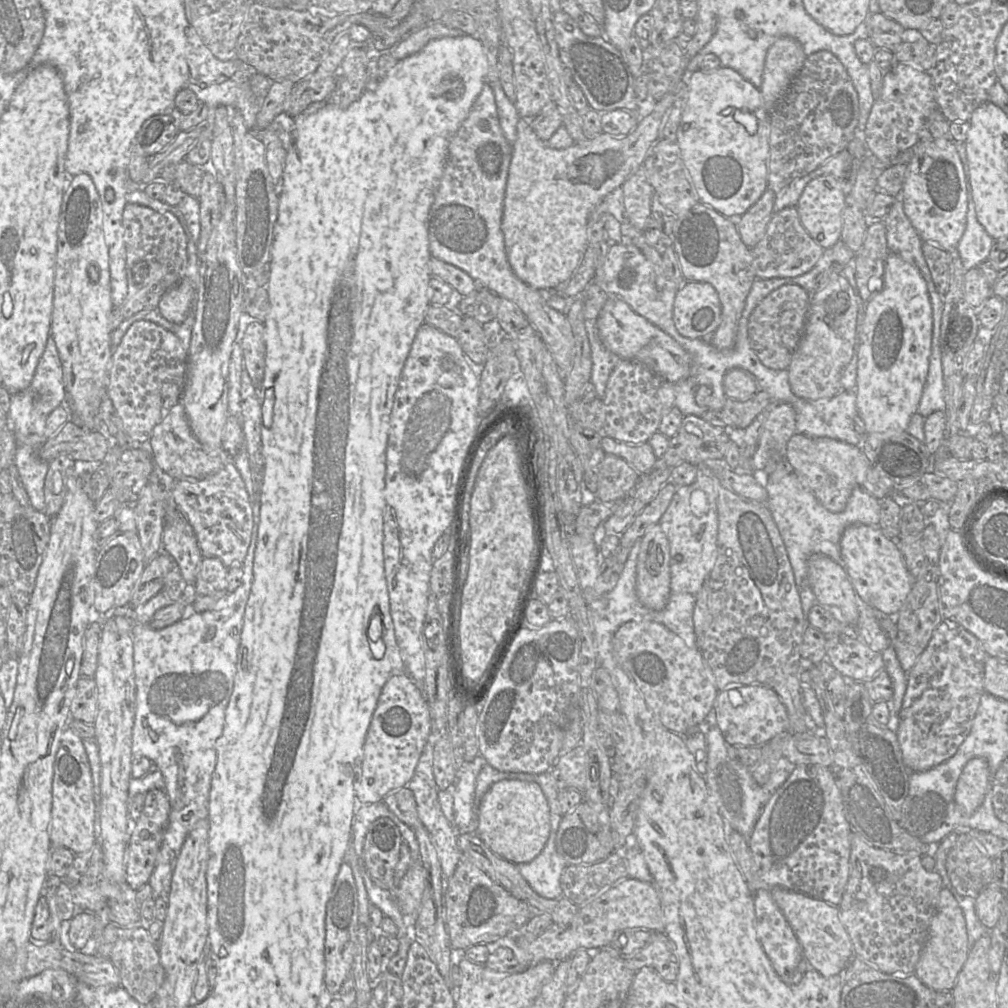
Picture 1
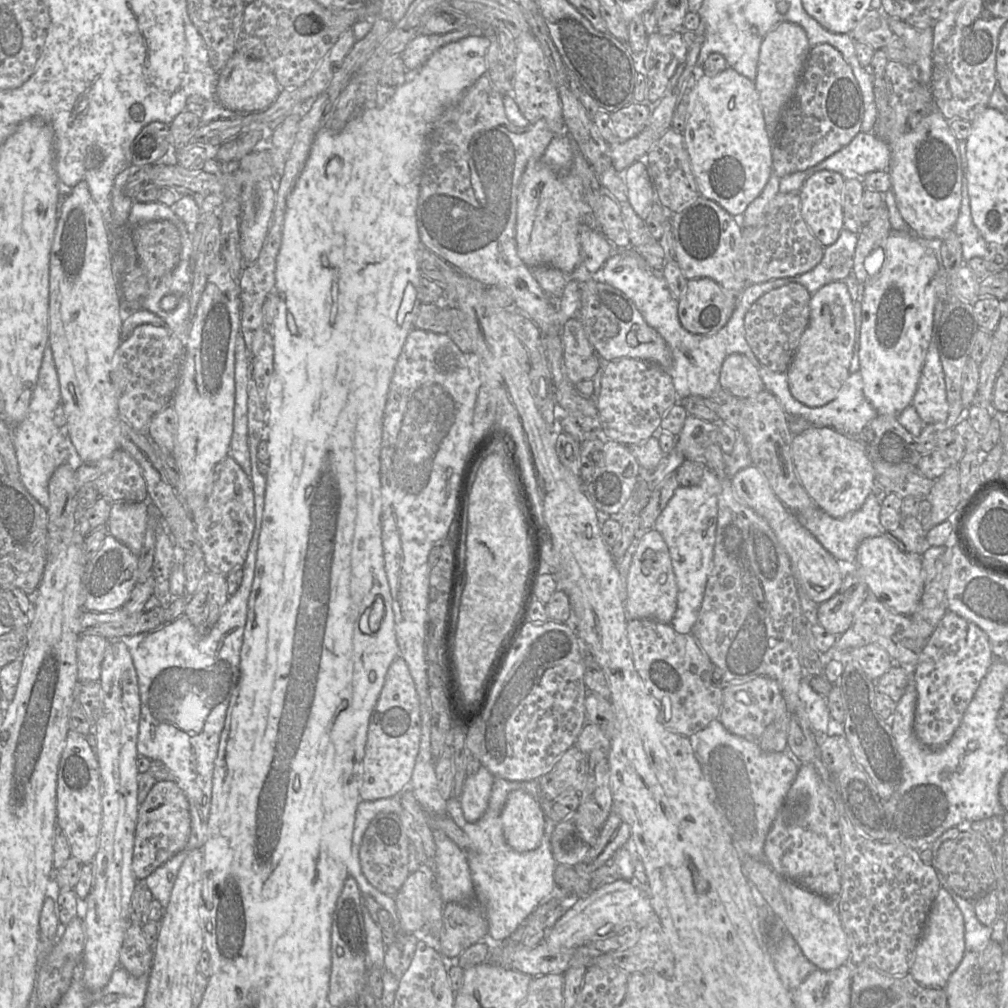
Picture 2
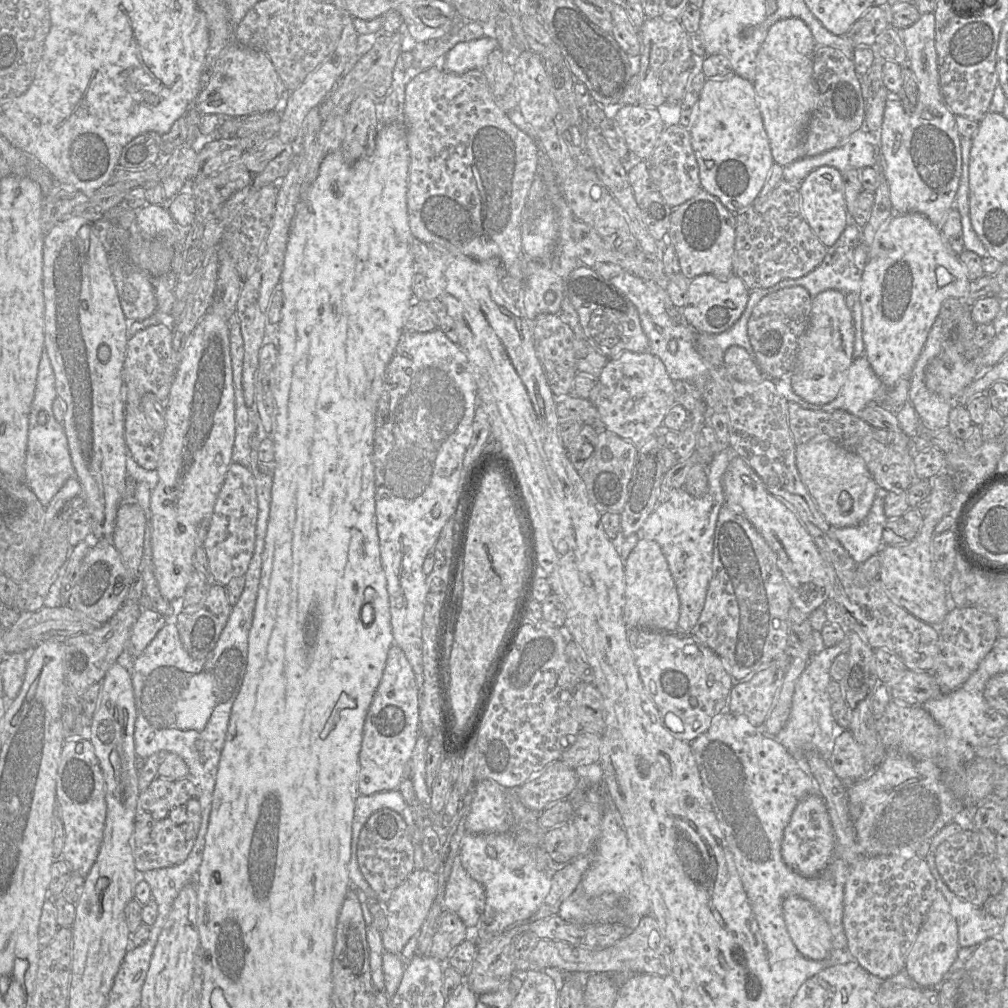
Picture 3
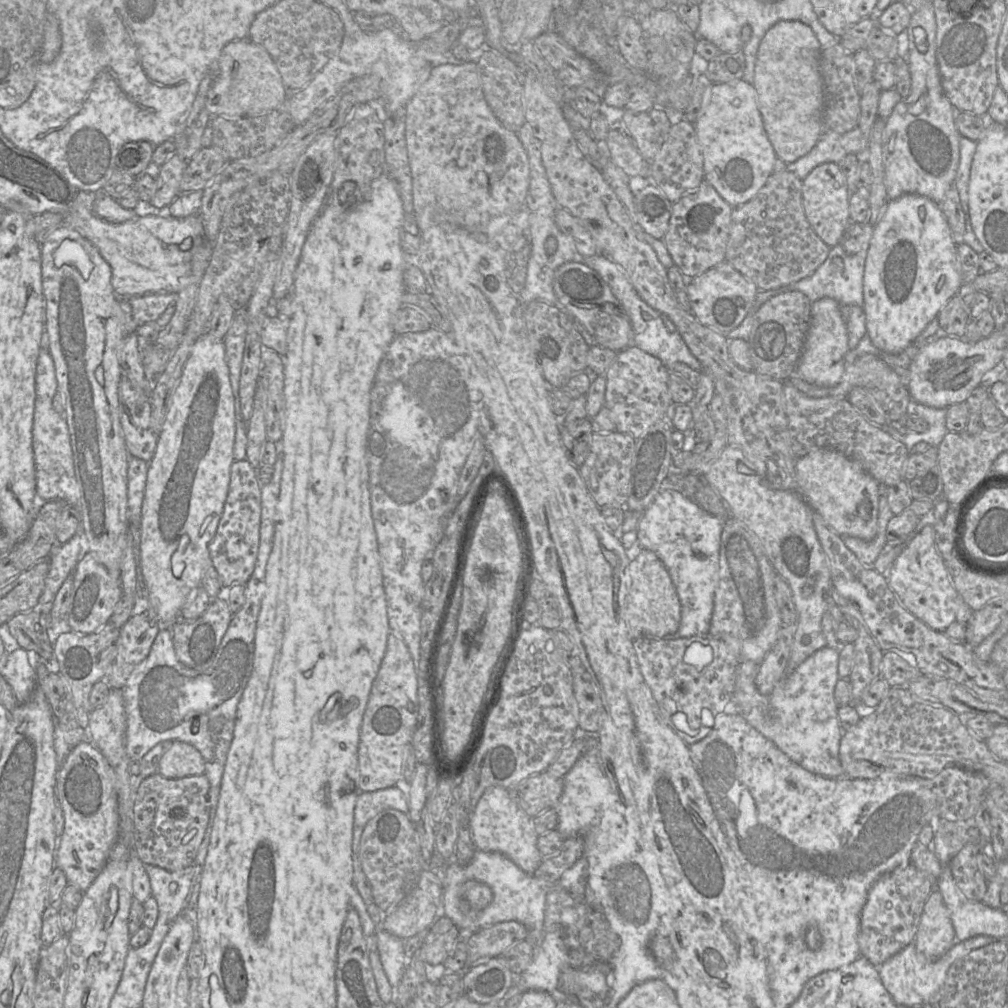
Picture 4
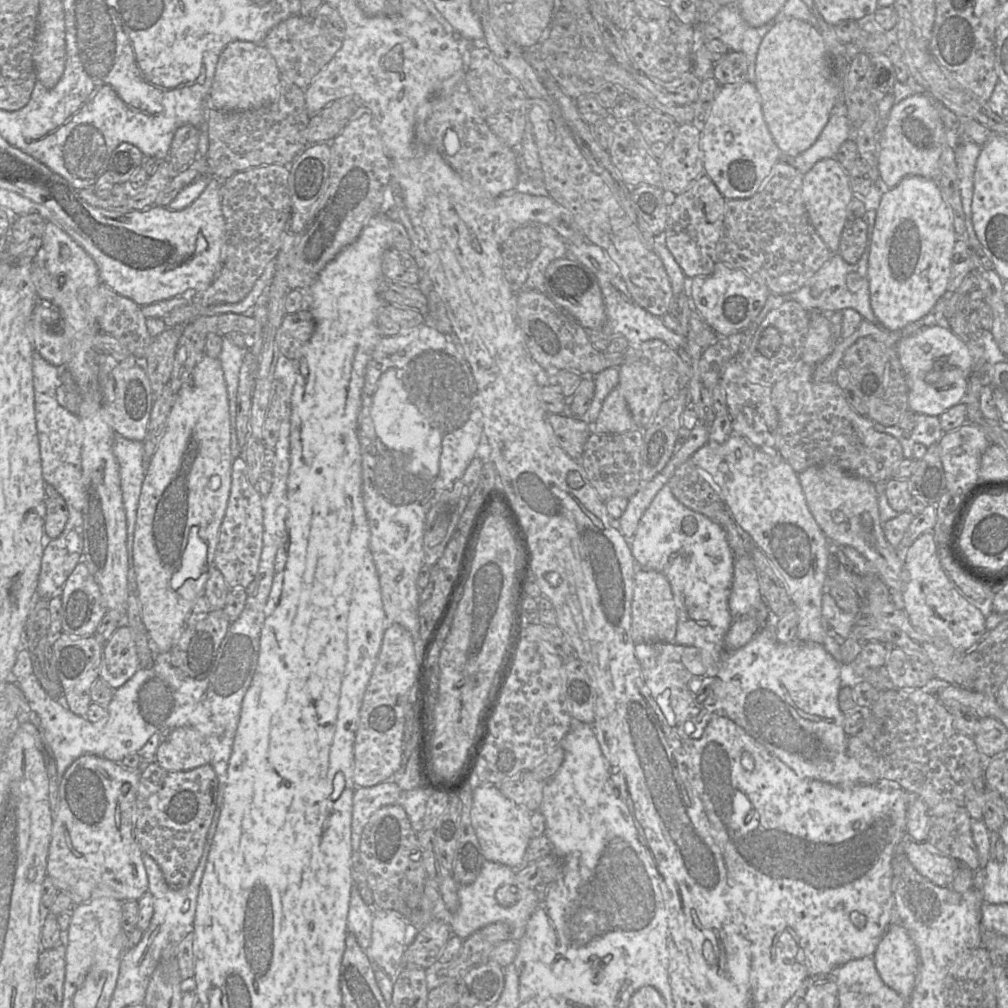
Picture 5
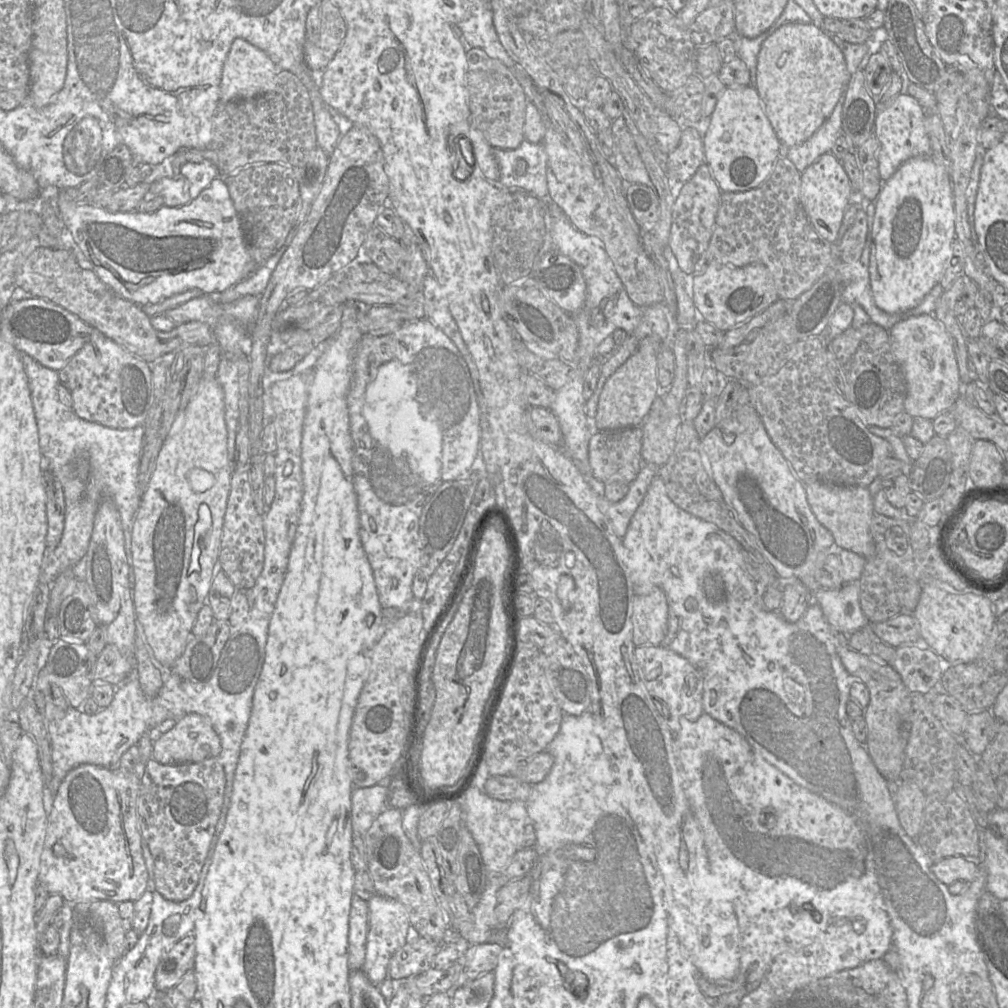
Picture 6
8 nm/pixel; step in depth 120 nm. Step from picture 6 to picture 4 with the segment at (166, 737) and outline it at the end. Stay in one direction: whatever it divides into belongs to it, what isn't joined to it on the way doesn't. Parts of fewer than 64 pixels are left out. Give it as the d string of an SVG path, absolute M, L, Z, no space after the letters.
M178 740L172 741L158 765L158 773L165 778L201 775L204 771L205 762L201 753L191 744Z

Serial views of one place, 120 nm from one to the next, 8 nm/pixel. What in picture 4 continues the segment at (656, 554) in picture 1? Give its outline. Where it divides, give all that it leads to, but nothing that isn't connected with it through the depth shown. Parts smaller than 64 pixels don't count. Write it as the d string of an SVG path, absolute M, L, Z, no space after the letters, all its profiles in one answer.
M642 549L638 556L629 562L628 569L629 593L627 597L627 624L632 631L633 640L638 637L672 637L680 626L681 604L666 566L653 551Z

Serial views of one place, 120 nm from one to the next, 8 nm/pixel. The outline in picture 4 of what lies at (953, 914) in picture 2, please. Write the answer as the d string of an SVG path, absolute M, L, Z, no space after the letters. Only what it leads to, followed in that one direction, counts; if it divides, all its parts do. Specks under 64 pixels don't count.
M935 887L926 900L913 941L916 950L929 960L942 957L955 943L949 911Z

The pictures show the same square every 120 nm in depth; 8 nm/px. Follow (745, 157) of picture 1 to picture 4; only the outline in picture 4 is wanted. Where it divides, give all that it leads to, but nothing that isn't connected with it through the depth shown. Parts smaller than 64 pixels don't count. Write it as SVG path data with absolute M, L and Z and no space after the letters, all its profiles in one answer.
M744 79L712 83L704 92L694 125L703 154L704 180L731 207L753 199L773 173L777 158L764 128L753 84Z

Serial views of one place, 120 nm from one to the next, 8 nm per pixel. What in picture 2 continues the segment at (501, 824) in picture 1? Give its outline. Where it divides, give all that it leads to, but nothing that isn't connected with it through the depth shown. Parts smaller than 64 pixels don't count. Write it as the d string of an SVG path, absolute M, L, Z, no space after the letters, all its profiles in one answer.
M520 789L507 795L501 823L507 844L517 852L537 848L544 834L544 813L540 804Z

